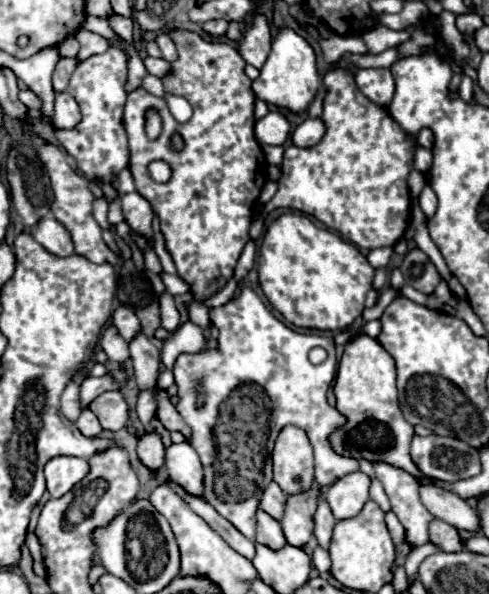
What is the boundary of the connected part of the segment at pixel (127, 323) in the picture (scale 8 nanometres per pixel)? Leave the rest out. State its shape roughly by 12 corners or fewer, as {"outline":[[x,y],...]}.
{"outline":[[119,306],[113,324],[129,344],[141,334],[141,322],[133,310]]}

